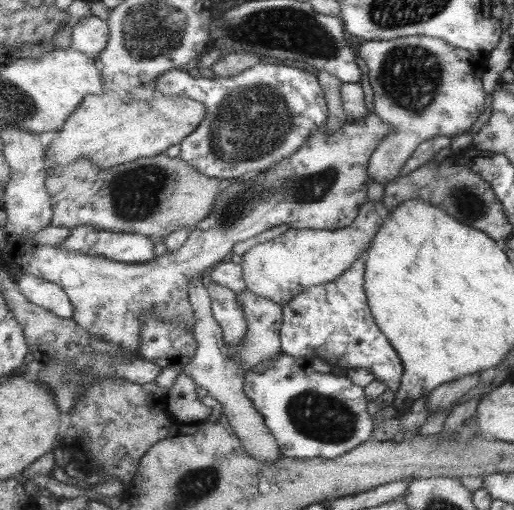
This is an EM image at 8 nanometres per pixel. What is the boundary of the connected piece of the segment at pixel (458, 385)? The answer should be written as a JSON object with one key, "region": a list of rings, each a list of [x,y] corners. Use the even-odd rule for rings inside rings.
{"region":[[[471,374],[465,378],[459,378],[451,383],[435,389],[427,400],[427,409],[430,414],[446,410],[453,406],[459,398],[467,394],[472,388],[476,388],[481,380],[481,374]]]}

